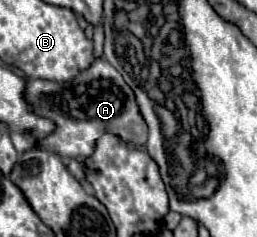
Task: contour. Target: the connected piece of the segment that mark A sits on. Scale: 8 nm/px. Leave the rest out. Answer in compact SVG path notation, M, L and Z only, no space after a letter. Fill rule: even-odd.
M104 58L94 60L90 68L82 70L68 82L52 82L32 78L26 80L24 100L28 108L56 124L56 130L38 140L38 146L56 152L60 158L86 158L92 154L96 140L104 132L112 132L134 146L144 146L148 140L148 126L136 108L136 100L118 70L106 64Z

